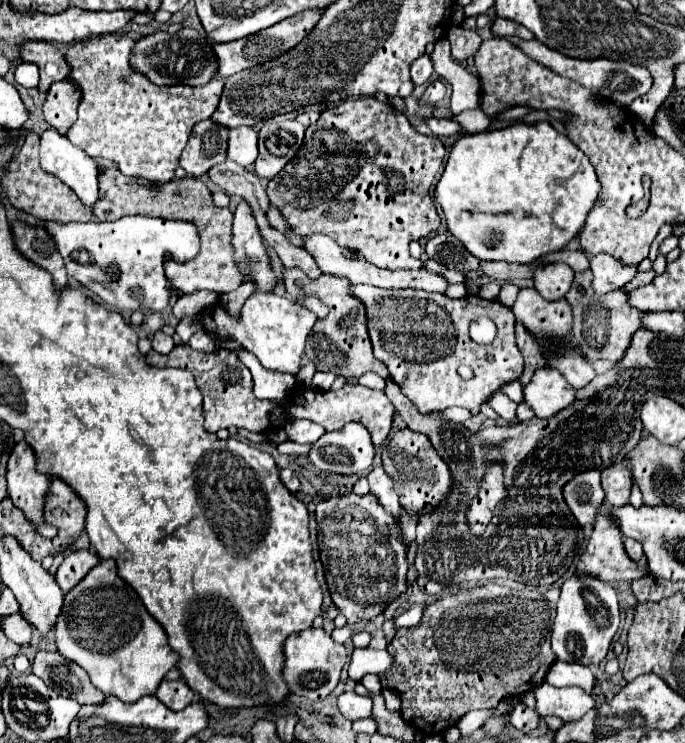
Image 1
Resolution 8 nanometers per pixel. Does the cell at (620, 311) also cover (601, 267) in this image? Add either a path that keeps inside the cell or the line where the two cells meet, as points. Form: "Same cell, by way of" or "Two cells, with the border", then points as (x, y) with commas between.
Two cells, with the border (589, 269), (592, 271), (593, 280), (591, 285), (593, 285), (595, 293), (604, 295), (614, 290), (623, 289)

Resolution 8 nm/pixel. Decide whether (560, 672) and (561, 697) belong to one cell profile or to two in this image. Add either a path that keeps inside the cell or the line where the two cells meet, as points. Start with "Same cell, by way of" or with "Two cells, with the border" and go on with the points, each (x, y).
Two cells, with the border (545, 681), (557, 688), (577, 686), (588, 692), (588, 694), (595, 695), (597, 698)

